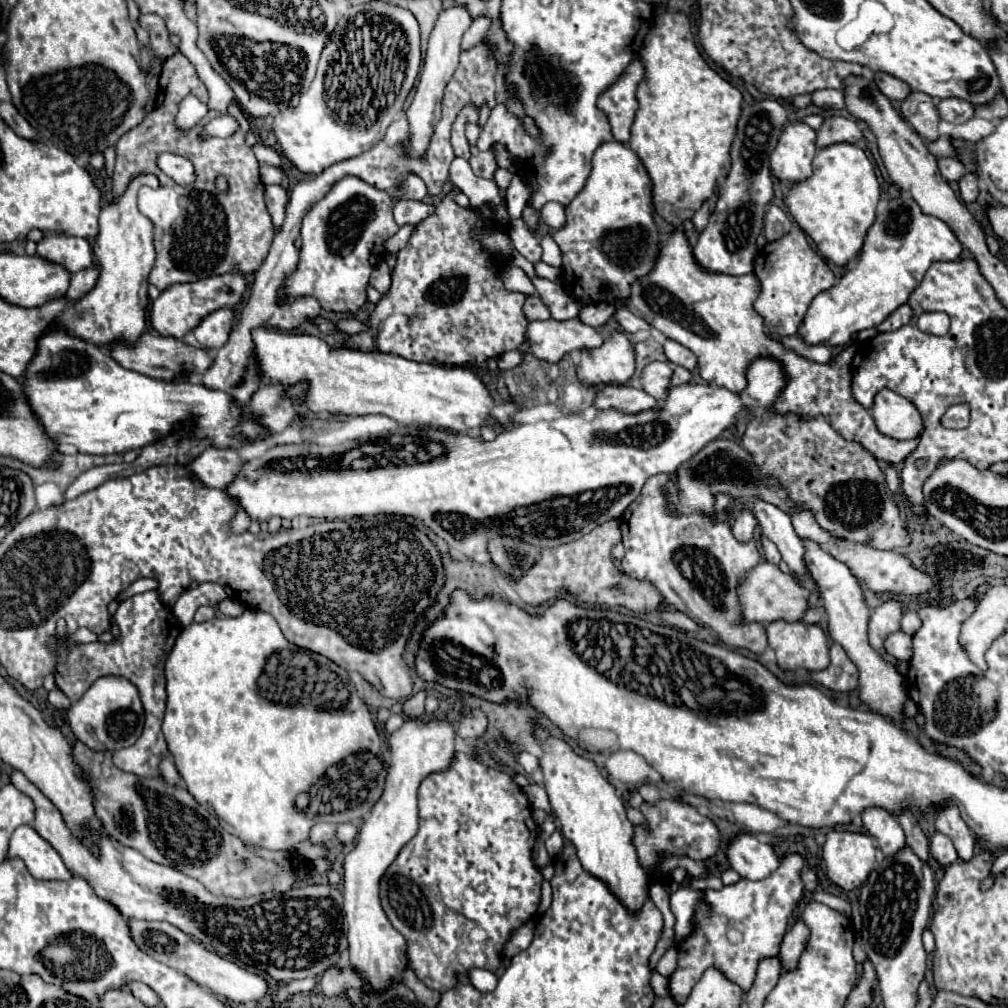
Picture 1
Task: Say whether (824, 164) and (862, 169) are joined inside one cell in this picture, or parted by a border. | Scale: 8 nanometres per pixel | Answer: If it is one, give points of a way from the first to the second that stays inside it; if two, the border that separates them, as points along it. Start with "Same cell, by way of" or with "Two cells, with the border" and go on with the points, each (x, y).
Same cell, by way of (843, 166)

